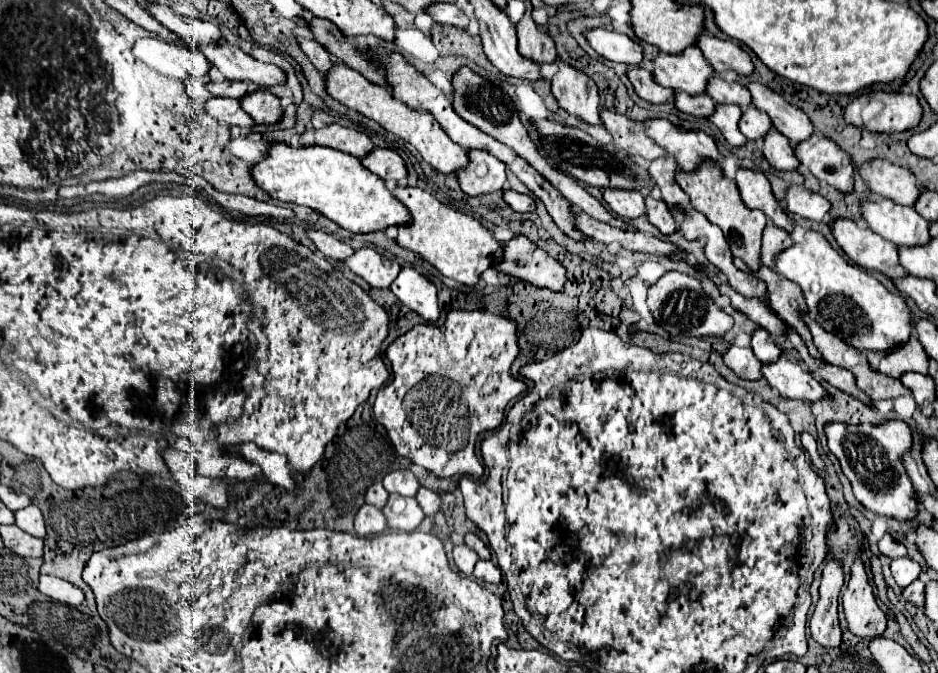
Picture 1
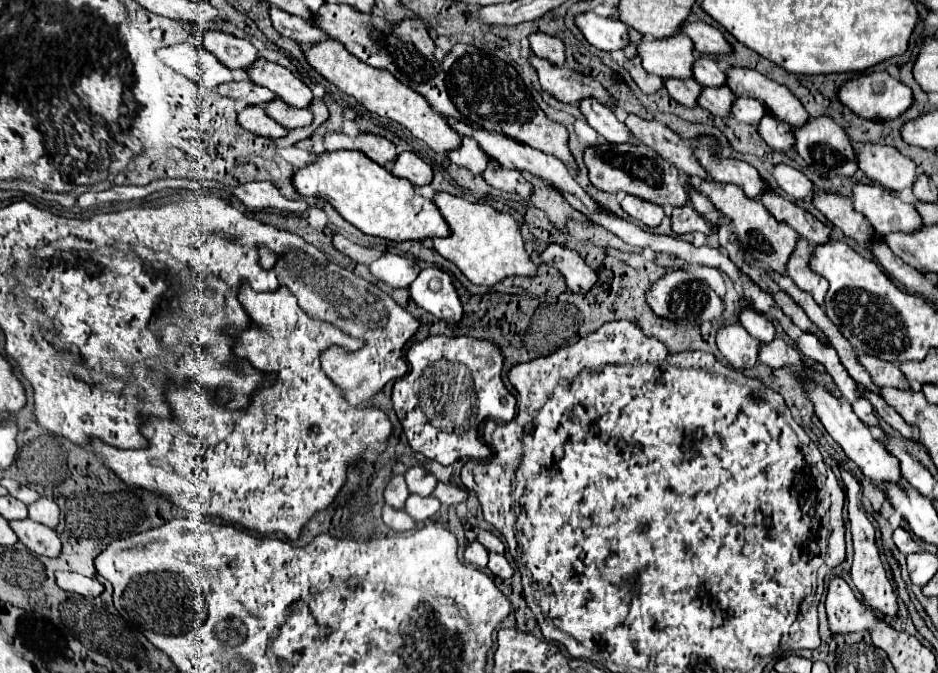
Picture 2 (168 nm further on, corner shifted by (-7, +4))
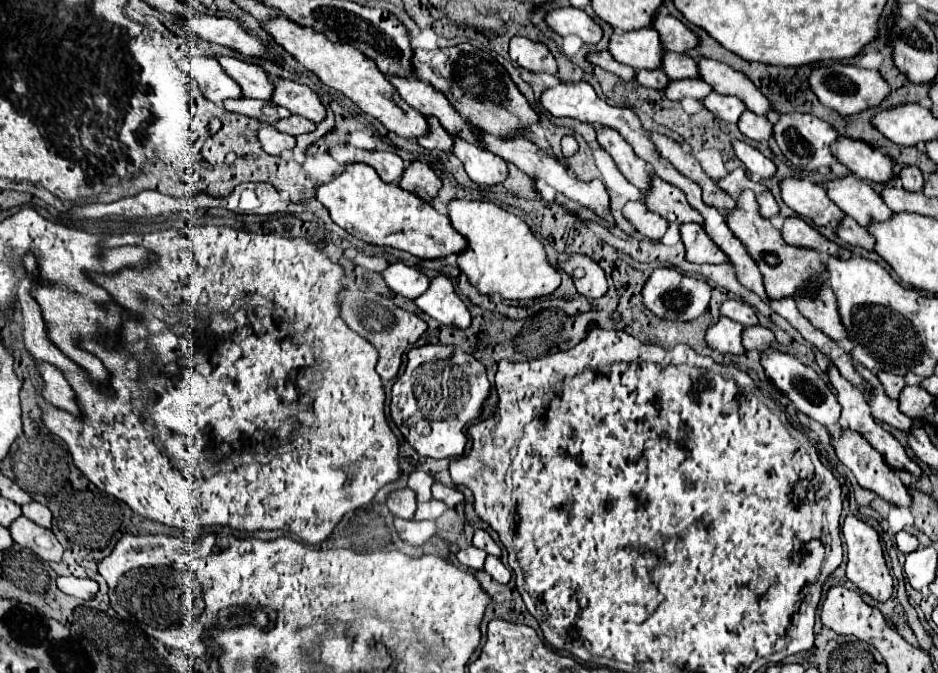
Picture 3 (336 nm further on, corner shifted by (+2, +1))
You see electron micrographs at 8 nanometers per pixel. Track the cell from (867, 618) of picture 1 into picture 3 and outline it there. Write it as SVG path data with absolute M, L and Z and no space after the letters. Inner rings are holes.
M848 514L842 526L842 534L846 538L846 546L848 546L848 564L846 564L846 578L850 582L854 582L858 586L858 590L866 592L868 596L872 596L878 602L886 602L892 596L892 576L886 568L886 560L880 548L880 540L878 540L878 532L868 526L866 522L862 522L860 518L856 518L854 514Z

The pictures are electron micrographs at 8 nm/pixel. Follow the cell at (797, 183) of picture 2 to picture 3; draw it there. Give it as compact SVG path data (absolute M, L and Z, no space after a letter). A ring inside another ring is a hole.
M734 142L734 154L744 162L746 170L754 176L754 178L762 178L768 180L776 174L776 164L766 158L764 154L760 154L756 148L748 146L746 142Z

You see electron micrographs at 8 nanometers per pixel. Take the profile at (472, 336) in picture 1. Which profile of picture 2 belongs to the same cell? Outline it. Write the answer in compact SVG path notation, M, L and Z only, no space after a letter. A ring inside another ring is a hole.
M427 337L409 348L407 362L409 373L393 385L393 407L409 445L443 465L457 459L487 459L491 451L479 439L481 421L505 415L511 421L515 409L515 397L499 377L503 367L499 347L473 337Z

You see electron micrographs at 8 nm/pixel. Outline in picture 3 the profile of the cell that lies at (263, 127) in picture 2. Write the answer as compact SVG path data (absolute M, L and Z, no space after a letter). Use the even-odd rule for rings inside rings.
M266 122L258 124L256 136L258 136L262 150L272 156L280 156L284 150L292 150L296 144L296 140L290 134L282 134L282 132L274 130L272 124L266 124Z

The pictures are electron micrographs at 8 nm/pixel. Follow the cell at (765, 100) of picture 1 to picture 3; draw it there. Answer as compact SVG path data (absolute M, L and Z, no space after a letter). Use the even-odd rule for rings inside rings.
M702 60L698 68L702 80L708 82L718 94L738 96L748 110L760 116L768 116L772 112L770 100L766 100L766 96L754 86L754 82L750 82L750 78L746 78L746 74L740 74L738 70L716 60Z

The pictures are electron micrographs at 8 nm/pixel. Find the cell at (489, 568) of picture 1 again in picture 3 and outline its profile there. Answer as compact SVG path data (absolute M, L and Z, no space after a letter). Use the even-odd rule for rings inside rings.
M488 556L486 558L486 564L484 564L484 570L496 580L496 582L500 582L500 584L506 584L508 580L510 580L510 570L502 564L502 560L500 558L496 558L496 556Z

